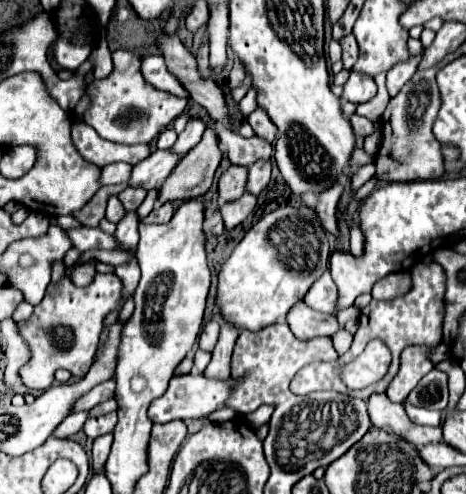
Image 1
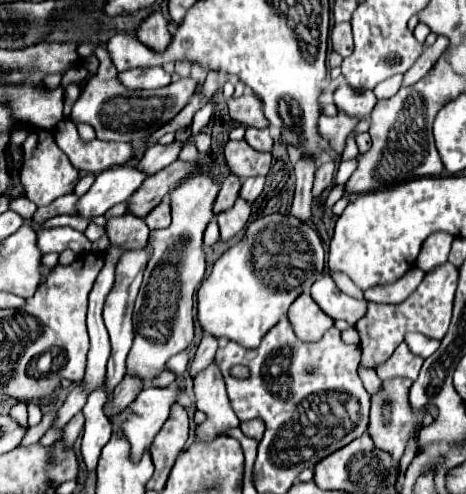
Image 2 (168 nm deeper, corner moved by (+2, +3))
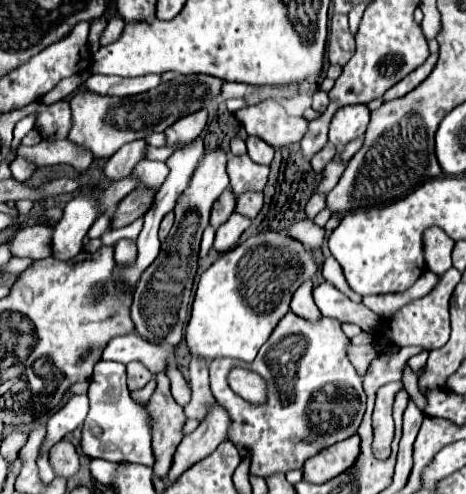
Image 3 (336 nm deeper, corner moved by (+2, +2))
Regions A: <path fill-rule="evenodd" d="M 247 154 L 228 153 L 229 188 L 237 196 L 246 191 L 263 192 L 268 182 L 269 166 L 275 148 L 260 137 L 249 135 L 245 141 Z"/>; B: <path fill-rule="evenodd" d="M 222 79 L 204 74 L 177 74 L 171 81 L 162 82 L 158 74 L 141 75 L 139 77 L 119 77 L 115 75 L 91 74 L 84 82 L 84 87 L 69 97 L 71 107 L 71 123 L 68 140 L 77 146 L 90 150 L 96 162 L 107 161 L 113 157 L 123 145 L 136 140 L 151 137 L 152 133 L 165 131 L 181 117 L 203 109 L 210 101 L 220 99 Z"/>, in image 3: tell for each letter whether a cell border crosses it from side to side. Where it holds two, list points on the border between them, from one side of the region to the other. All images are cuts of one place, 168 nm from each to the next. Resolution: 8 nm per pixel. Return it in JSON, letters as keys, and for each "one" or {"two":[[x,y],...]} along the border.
{"A":{"two":[[247,153],[256,162],[268,166]]},"B":{"two":[[162,82],[149,90],[127,96],[99,94],[84,88]]}}

